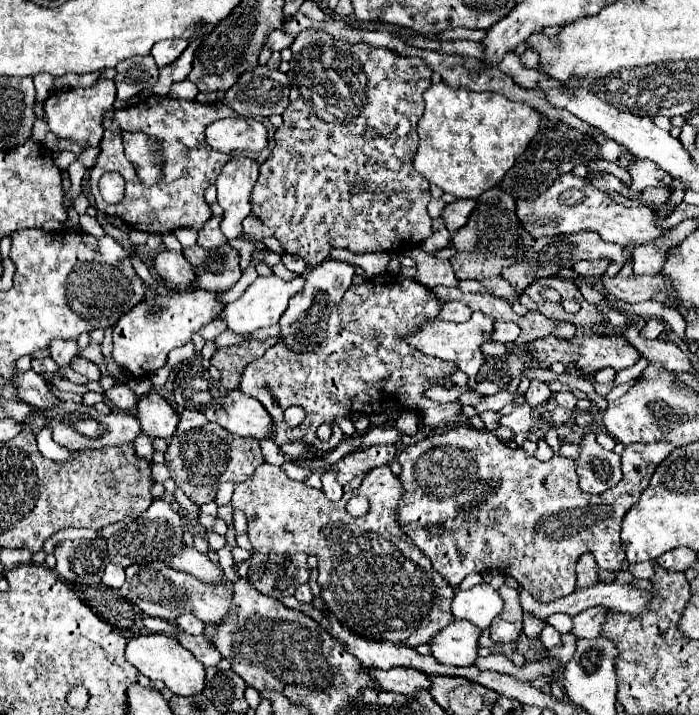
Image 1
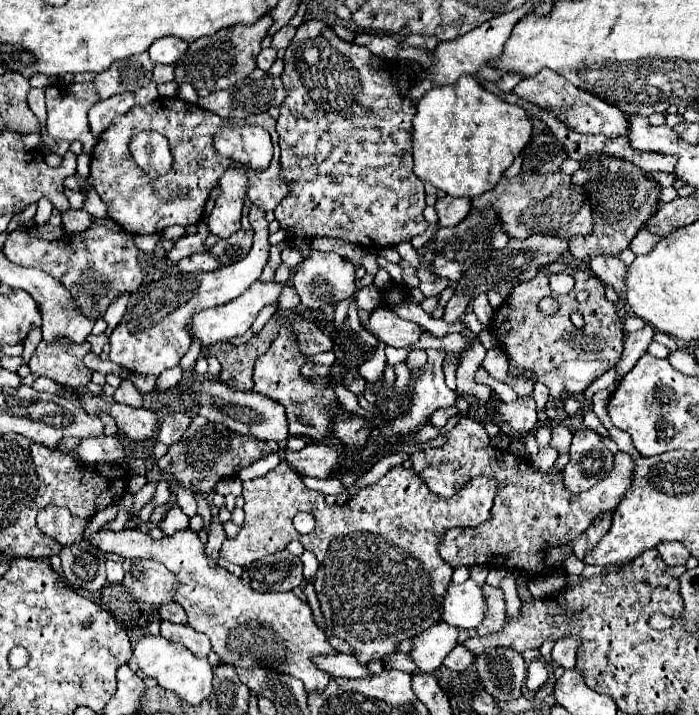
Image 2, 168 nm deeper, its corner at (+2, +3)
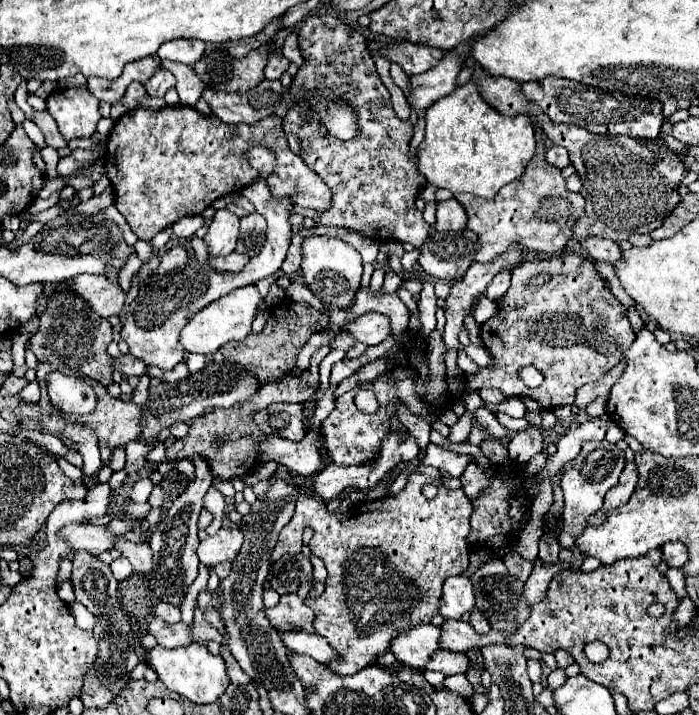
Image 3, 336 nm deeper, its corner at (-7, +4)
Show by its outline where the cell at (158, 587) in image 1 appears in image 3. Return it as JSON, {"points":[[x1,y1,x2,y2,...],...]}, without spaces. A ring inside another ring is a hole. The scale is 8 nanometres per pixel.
{"points":[[114,541,114,549,118,549,134,567,134,571,150,573,152,571,152,549,148,543,130,543,130,541]]}

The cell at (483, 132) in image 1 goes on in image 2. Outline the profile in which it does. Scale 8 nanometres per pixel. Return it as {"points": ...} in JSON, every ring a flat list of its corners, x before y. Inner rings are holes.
{"points":[[461,76,455,84,431,88,419,102,413,118,413,160,415,176,423,182,431,182,435,188,449,196,475,198,491,190,513,164,517,154,531,138,531,122,521,106,507,104,499,96,487,92,473,76]]}

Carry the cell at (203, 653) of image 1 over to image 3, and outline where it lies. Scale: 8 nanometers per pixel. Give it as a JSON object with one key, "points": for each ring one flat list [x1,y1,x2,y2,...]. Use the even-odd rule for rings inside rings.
{"points":[[154,617,148,625,148,633,152,633,158,641,160,647,166,647,166,649,174,649,174,647,182,647,182,645,190,645,192,643,192,635,190,635,190,627,184,625,182,621,180,623,174,623,174,625,168,625,166,621]]}

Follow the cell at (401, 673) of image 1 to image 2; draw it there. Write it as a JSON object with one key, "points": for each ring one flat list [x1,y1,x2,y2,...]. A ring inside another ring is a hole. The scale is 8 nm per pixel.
{"points":[[351,654,337,656,321,656,315,660,317,668,329,672,333,678,369,678,373,672,367,666,361,666]]}

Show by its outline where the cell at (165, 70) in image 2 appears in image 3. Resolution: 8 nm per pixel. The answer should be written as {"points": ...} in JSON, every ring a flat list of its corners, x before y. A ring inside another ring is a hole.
{"points":[[168,69,156,71,156,73,150,77,150,81,144,83,146,93,148,93,150,97,164,97,164,93,166,93,170,87,174,87,174,85,176,85,176,79,174,79,174,75,172,75]]}

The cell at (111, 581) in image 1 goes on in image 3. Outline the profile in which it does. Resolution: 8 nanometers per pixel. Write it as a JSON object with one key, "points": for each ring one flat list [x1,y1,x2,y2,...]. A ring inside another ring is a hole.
{"points":[[118,557,116,561,112,561,110,569,112,569,112,575,114,575,118,581,124,581,124,579,132,573,132,565,130,565,130,561,128,561,126,557]]}

